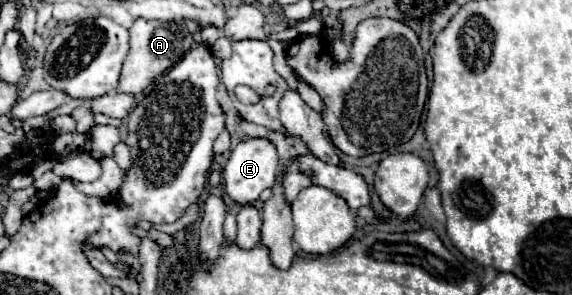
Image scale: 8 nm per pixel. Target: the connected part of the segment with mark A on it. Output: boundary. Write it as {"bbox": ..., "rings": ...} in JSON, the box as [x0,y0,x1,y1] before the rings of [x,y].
{"bbox":[118,18,196,94],"rings":[[[138,18],[130,28],[130,52],[124,60],[118,90],[128,94],[142,94],[152,82],[154,76],[160,76],[164,70],[172,68],[180,58],[192,48],[192,30],[196,28],[194,22],[188,20],[174,20],[174,22],[160,22],[160,20],[144,20]]]}

